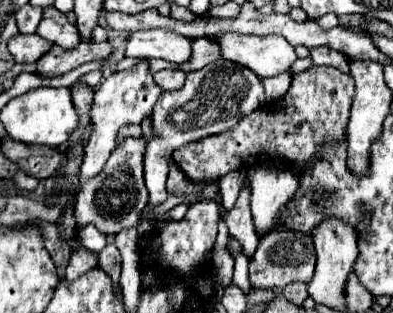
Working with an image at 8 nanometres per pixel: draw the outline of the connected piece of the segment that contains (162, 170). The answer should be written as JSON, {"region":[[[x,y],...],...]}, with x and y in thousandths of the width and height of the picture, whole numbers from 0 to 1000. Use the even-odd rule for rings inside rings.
{"region":[[[555,188],[509,227],[483,227],[463,284],[412,291],[387,355],[387,399],[402,438],[387,438],[377,450],[366,489],[366,578],[382,617],[377,655],[402,661],[427,636],[422,565],[427,565],[427,527],[443,476],[463,470],[468,457],[509,450],[519,438],[580,419],[621,367],[651,355],[656,335],[667,335],[667,323],[677,323],[677,310],[656,240],[575,188]]]}

